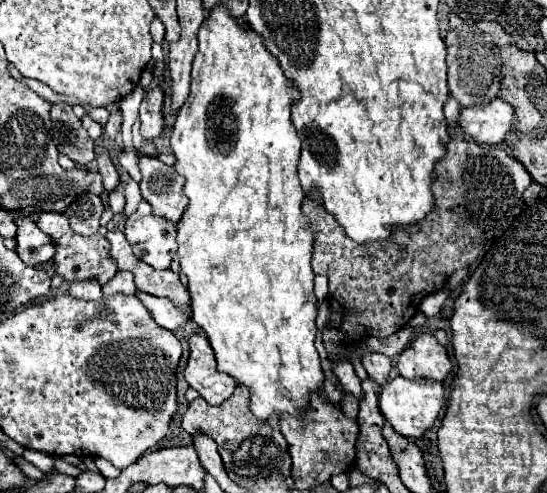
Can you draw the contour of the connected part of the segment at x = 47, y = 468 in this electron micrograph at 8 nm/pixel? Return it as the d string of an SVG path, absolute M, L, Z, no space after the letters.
M25 450L23 458L25 458L29 464L33 464L35 468L39 468L43 474L47 474L47 472L57 472L57 468L55 468L55 460L53 460L51 454L37 452L37 450Z

